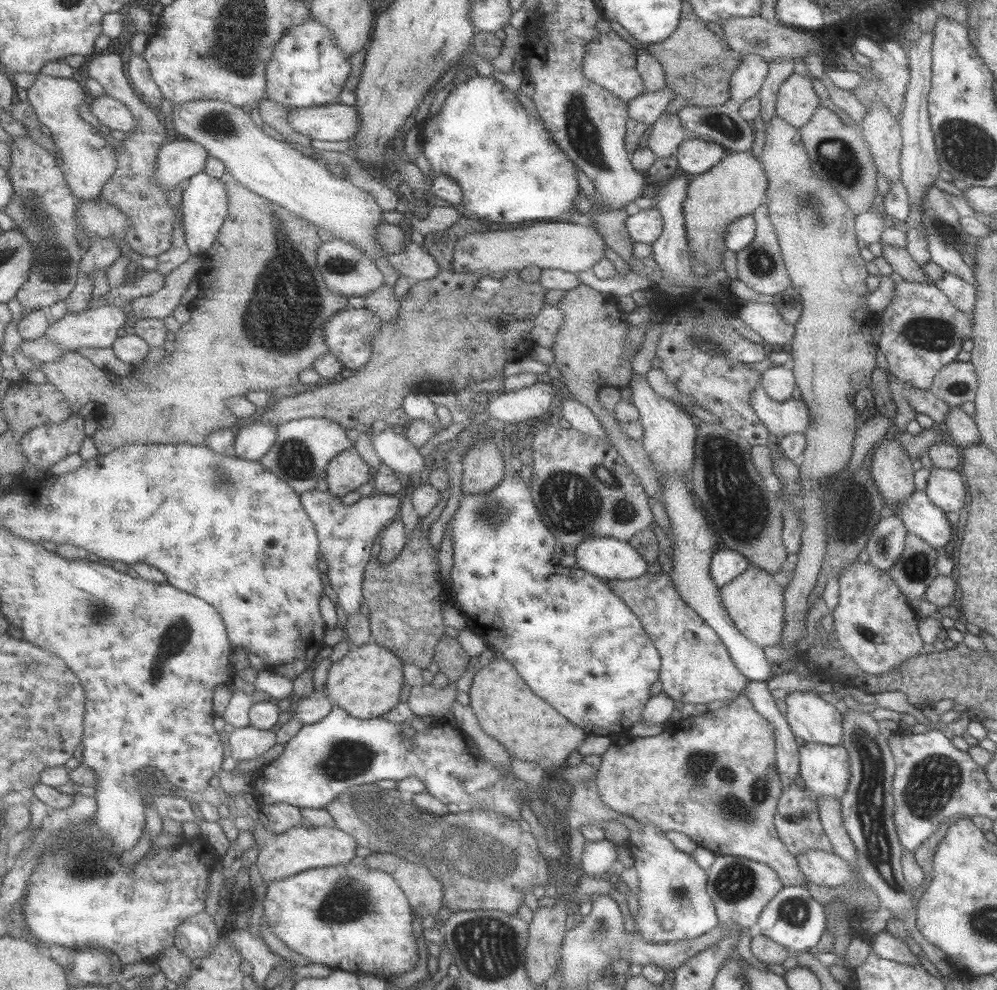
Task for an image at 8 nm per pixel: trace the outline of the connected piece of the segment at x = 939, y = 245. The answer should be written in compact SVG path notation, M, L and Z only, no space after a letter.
M927 234L927 246L929 247L931 260L938 263L945 272L964 278L974 288L978 286L975 271L972 271L972 268L964 263L961 252L933 234Z

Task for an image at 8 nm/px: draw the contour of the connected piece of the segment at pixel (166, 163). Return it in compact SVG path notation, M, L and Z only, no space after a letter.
M183 137L166 144L158 159L158 186L164 192L171 192L187 185L194 176L206 171L210 156L202 144Z

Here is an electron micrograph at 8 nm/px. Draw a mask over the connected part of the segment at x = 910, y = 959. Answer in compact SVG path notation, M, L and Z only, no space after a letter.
M886 929L873 935L873 941L868 940L871 950L880 958L886 960L908 963L911 965L921 965L916 954L910 951L910 948L902 939L895 937Z

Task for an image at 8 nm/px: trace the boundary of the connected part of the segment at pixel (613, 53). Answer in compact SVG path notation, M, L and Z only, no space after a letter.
M613 31L610 33L599 33L599 36L591 44L587 44L587 54L583 61L583 71L591 81L606 87L627 103L645 91L644 83L638 71L636 71L635 48L629 42L626 42L626 39L620 38Z

